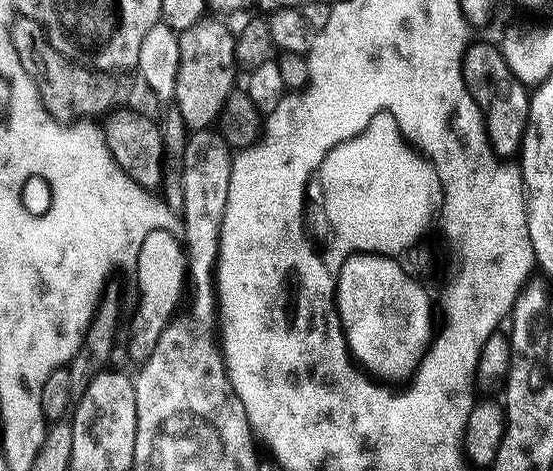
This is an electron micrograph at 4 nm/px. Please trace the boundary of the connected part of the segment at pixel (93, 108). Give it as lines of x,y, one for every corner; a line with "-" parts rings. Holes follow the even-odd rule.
47,43
39,45
39,63
42,62
44,70
43,84
39,87
47,112
58,122
63,124
73,123
80,116
101,116
107,115
119,103
124,105
129,111
139,112
142,115
153,115
155,108
158,108
158,101
151,88
141,78
135,79
135,83
128,87
118,85
108,74
93,74
93,71
85,67
76,67
75,64
67,62
59,56
52,46
-
62,102
62,106
58,106

